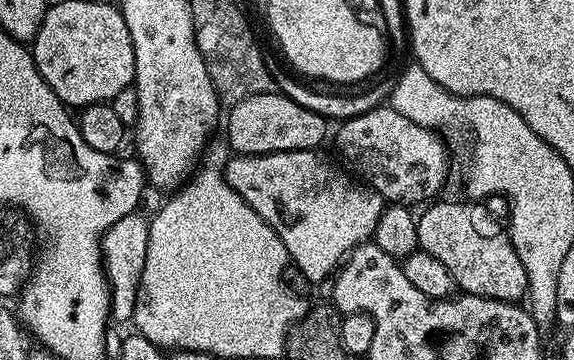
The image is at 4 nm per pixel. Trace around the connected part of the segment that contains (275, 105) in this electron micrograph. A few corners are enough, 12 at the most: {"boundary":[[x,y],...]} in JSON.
{"boundary":[[278,91],[232,105],[243,156],[308,152],[326,117]]}

